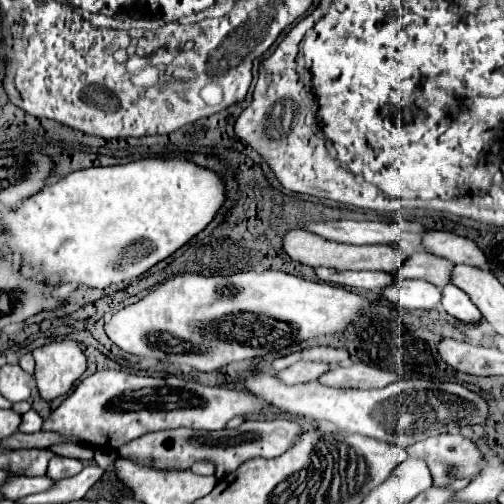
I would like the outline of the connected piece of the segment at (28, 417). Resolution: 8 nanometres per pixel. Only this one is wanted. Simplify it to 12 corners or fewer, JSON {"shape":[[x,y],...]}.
{"shape":[[35,410],[23,414],[19,432],[39,432],[43,418]]}

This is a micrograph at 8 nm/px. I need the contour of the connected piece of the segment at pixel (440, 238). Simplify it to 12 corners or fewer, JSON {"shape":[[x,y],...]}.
{"shape":[[423,232],[421,250],[455,264],[489,266],[475,242],[453,232]]}

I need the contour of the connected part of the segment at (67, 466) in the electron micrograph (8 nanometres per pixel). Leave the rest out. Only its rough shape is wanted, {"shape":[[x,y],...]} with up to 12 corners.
{"shape":[[55,456],[47,476],[63,480],[79,474],[79,460]]}

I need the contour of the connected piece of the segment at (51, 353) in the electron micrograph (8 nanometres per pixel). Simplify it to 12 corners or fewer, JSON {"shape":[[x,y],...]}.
{"shape":[[73,340],[33,350],[43,400],[67,394],[87,368]]}

